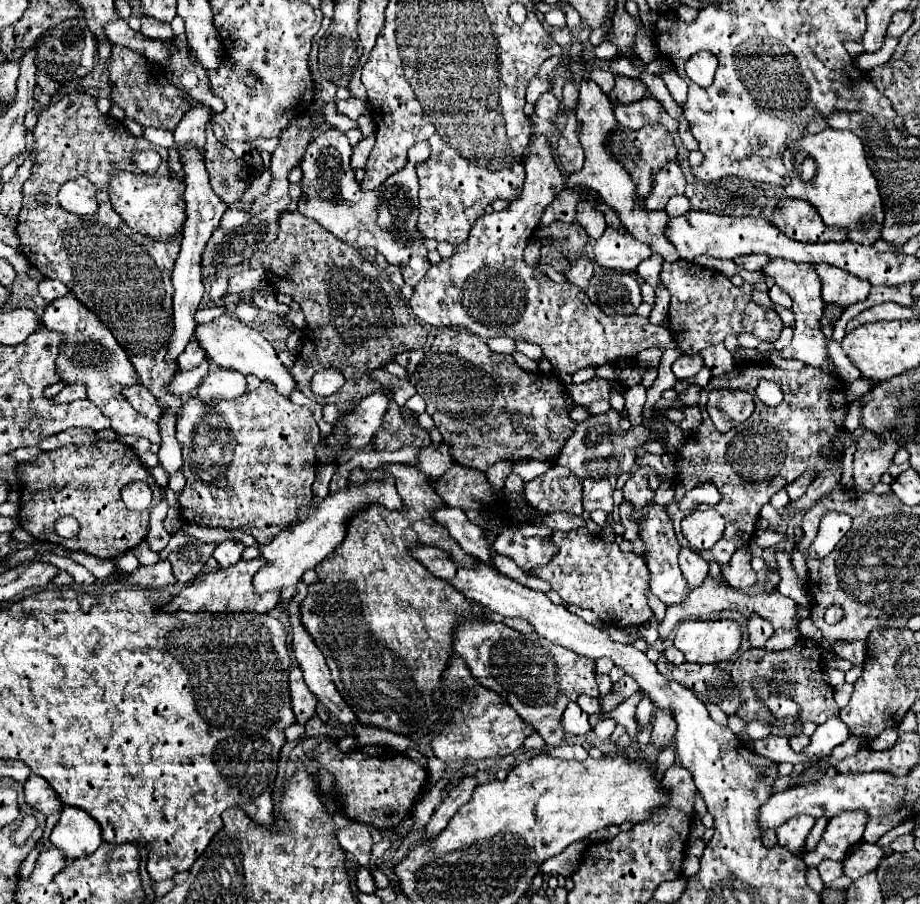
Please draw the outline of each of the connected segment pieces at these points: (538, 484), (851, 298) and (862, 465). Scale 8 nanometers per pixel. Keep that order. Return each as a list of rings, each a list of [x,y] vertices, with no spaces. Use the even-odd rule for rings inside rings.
[[[552,466],[546,474],[524,482],[524,500],[536,516],[552,512],[584,512],[582,484],[578,484],[574,472],[562,466]]]
[[[816,264],[814,266],[820,280],[822,280],[822,300],[828,306],[840,306],[842,310],[850,304],[866,300],[870,292],[870,284],[852,276],[846,270],[838,270],[830,264]]]
[[[892,436],[878,438],[882,442],[880,448],[858,448],[854,454],[854,486],[858,492],[870,492],[880,482],[880,476],[888,470],[894,454],[900,450],[898,440]]]

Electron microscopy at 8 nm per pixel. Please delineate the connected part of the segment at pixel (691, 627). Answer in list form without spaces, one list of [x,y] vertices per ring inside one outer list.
[[[686,620],[678,626],[674,646],[684,652],[686,662],[708,662],[730,660],[742,642],[742,626],[734,620],[696,622]]]

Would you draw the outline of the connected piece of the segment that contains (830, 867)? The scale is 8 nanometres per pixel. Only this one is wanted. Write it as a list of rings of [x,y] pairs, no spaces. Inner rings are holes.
[[[824,862],[824,864],[818,866],[818,872],[820,872],[822,882],[830,884],[838,876],[842,876],[842,862]]]

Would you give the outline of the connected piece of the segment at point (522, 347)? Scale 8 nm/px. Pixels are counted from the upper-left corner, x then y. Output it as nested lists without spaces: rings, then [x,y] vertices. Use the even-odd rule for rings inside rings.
[[[518,342],[518,344],[516,344],[516,350],[520,350],[522,354],[526,354],[528,358],[532,358],[534,362],[540,362],[540,360],[544,358],[544,354],[542,354],[540,346],[536,346],[536,344],[528,344],[528,342]]]

